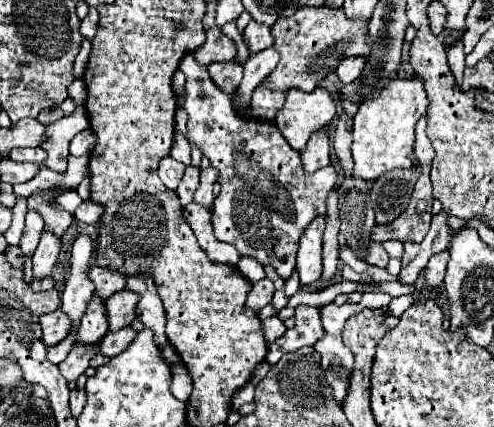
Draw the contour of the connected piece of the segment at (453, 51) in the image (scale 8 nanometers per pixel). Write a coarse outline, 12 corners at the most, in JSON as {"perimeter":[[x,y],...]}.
{"perimeter":[[461,40],[447,46],[451,72],[457,84],[463,80],[465,52]]}

